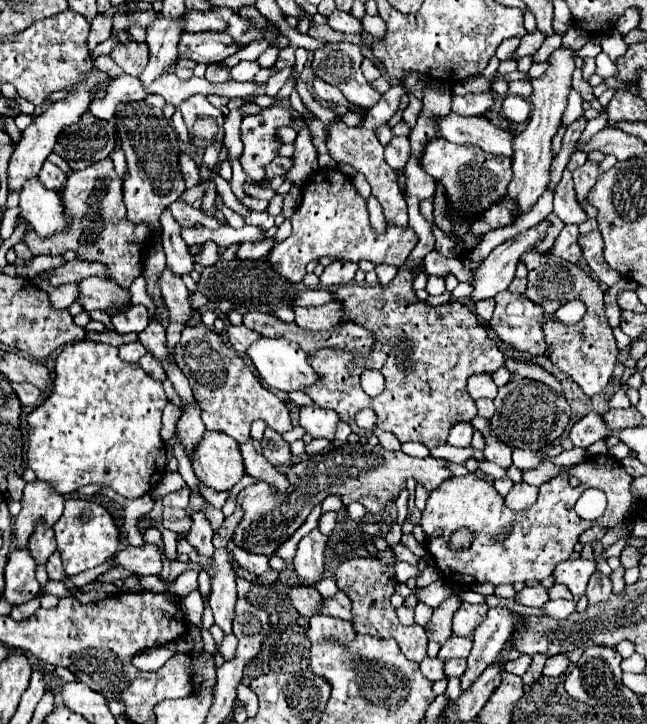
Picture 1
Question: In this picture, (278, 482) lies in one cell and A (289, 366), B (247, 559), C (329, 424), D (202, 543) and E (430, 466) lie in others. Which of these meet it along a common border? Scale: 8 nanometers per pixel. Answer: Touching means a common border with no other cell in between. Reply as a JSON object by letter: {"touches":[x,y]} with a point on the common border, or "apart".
{"A":"apart","B":"apart","C":"apart","D":"apart","E":{"touches":[274,486]}}

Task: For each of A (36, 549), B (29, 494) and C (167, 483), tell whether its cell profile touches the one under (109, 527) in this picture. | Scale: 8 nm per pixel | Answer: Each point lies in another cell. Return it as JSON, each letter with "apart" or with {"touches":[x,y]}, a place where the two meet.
{"A":{"touches":[54,537]},"B":{"touches":[62,512]},"C":"apart"}

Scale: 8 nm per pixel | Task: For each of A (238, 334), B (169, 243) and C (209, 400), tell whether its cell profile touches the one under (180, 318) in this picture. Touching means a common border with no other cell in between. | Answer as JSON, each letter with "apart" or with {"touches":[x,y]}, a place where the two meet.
{"A":"apart","B":{"touches":[173,272]},"C":{"touches":[179,339]}}

